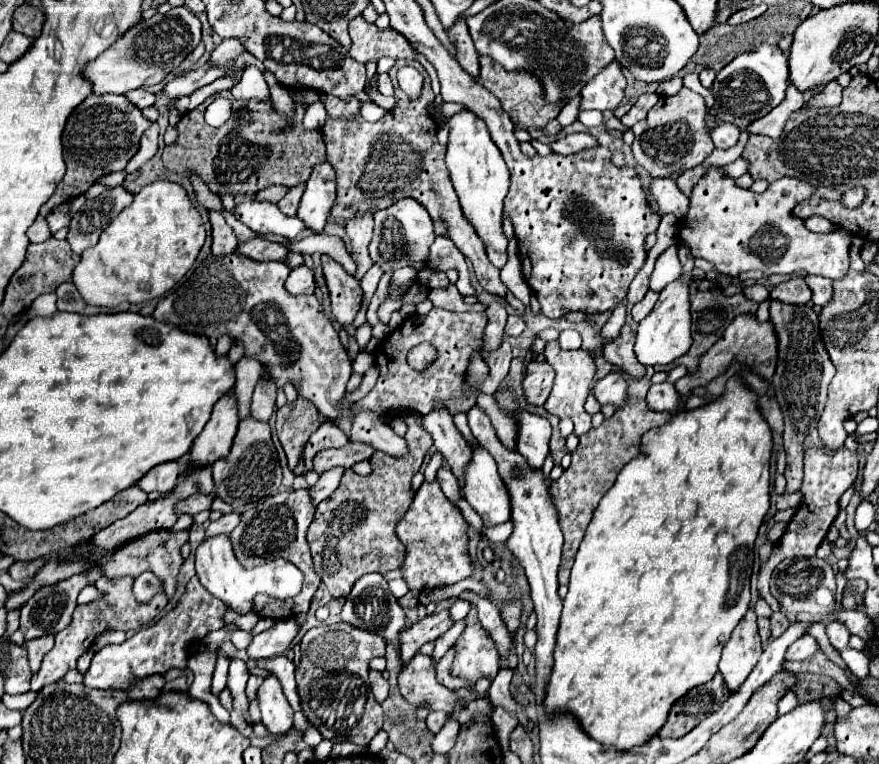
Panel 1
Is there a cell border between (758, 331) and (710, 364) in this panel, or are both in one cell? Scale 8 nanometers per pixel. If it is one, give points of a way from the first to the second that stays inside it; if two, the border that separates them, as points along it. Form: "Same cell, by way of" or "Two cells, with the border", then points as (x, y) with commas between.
Same cell, by way of (735, 348)

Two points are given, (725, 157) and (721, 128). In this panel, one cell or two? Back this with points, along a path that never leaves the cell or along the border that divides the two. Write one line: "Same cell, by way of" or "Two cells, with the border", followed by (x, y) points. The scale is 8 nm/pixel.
Two cells, with the border (715, 148), (720, 148), (721, 150), (728, 150), (729, 148), (732, 148), (739, 141), (742, 131)

